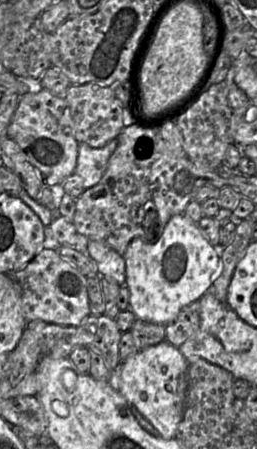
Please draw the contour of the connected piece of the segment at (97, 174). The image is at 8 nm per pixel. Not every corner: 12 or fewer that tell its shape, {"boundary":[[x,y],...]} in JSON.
{"boundary":[[78,143],[74,173],[85,189],[101,180],[117,144]]}

